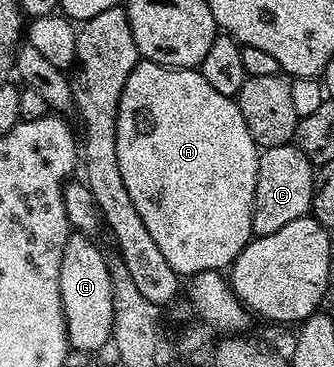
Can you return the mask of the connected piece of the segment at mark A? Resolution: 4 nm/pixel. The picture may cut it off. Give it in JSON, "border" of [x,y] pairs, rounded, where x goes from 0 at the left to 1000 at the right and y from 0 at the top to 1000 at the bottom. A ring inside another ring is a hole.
{"border":[[[422,161],[407,169],[401,193],[389,193],[389,204],[377,215],[377,232],[365,237],[365,264],[353,281],[353,324],[347,327],[347,387],[353,390],[353,455],[365,466],[365,488],[377,499],[377,520],[389,531],[389,542],[401,542],[401,564],[413,575],[413,586],[425,586],[425,608],[437,608],[437,629],[449,629],[449,640],[461,649],[461,662],[473,662],[473,684],[485,684],[485,695],[497,695],[497,717],[509,717],[509,728],[521,728],[521,738],[542,749],[572,749],[602,744],[605,738],[629,738],[632,733],[650,738],[680,736],[695,714],[707,708],[707,698],[737,676],[743,659],[760,643],[754,632],[754,556],[766,540],[766,469],[778,452],[772,398],[760,390],[760,379],[725,324],[725,302],[707,289],[704,272],[677,259],[653,259],[653,248],[641,248],[641,237],[629,237],[629,226],[617,226],[617,215],[605,215],[605,204],[584,185],[512,188],[506,177],[476,177],[458,166]]]}

